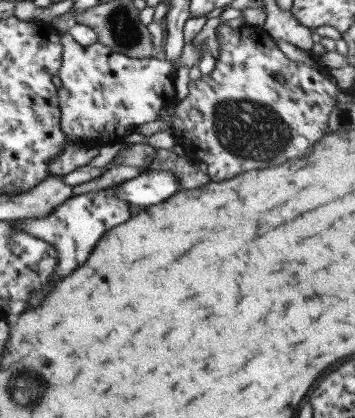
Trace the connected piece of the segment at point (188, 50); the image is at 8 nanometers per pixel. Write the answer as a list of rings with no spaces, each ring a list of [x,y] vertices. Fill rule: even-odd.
[[[68,32],[61,35],[62,65],[58,71],[62,86],[57,89],[62,113],[60,125],[69,143],[82,144],[86,148],[100,149],[106,143],[121,142],[128,132],[142,123],[156,120],[160,109],[167,108],[176,94],[173,81],[182,65],[192,67],[200,63],[202,50],[190,44],[184,45],[176,63],[155,57],[132,58],[126,53],[111,50],[102,43],[84,46],[77,43]]]

